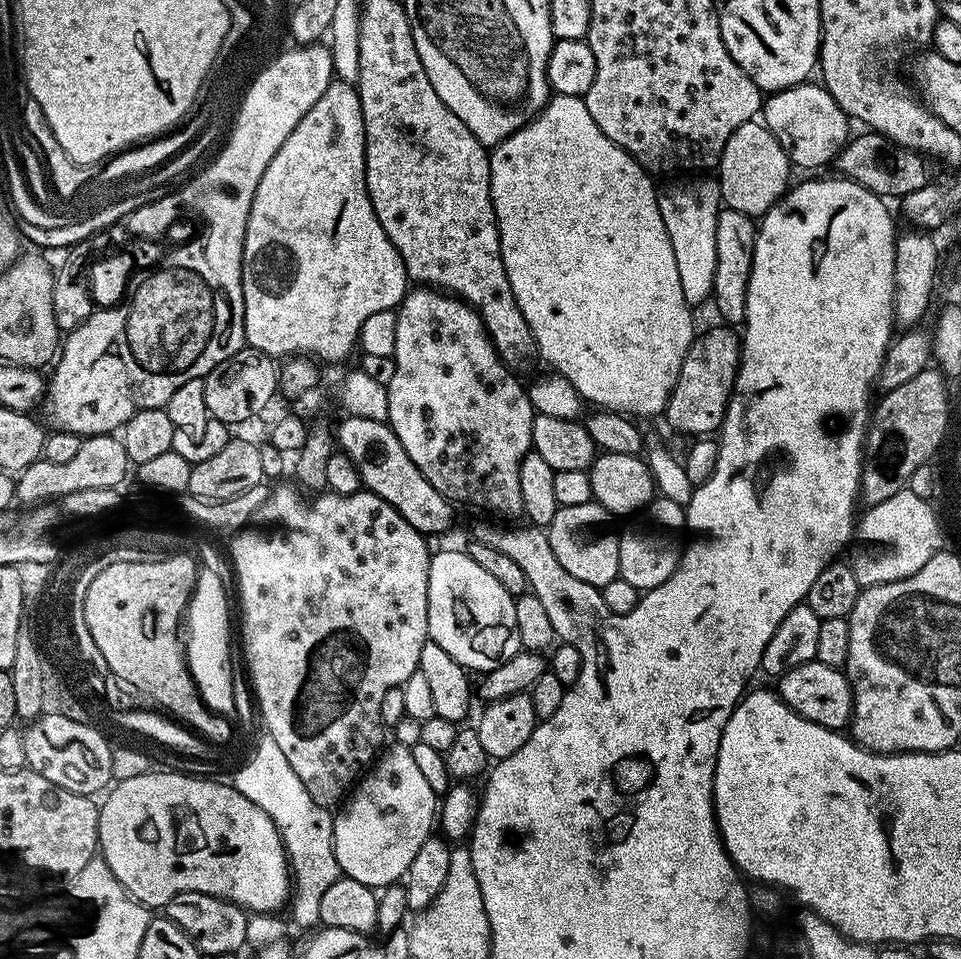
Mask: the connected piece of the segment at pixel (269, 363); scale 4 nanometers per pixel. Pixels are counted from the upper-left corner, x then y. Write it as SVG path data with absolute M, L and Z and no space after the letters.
M245 346L212 370L204 382L209 415L226 425L235 426L262 413L273 396L275 398L279 387L278 366L273 357Z

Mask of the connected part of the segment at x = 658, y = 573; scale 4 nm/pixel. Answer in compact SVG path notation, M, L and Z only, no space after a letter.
M653 499L646 509L648 525L636 528L633 532L620 536L620 575L619 579L630 582L637 590L657 588L678 566L682 555L682 540L679 532L686 528L686 512L676 500Z

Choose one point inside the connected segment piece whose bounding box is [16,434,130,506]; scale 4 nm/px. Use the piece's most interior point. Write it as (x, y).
(101, 462)

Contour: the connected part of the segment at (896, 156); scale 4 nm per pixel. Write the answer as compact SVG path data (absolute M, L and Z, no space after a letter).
M871 130L861 132L864 132L861 136L851 137L850 142L844 145L844 149L834 161L834 168L840 171L837 173L843 179L853 180L881 198L889 198L888 196L903 198L906 194L914 194L914 190L922 190L922 186L933 183L931 168L933 165L929 157L912 148L898 146L890 142L890 138L877 132Z

